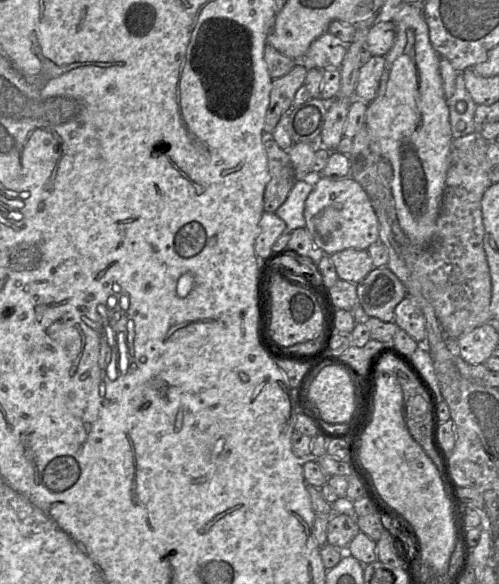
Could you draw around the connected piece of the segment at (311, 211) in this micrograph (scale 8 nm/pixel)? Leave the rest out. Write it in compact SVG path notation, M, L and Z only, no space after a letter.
M313 176L314 188L305 201L305 228L325 255L348 248L368 250L379 240L379 222L372 200L352 177L331 179Z

